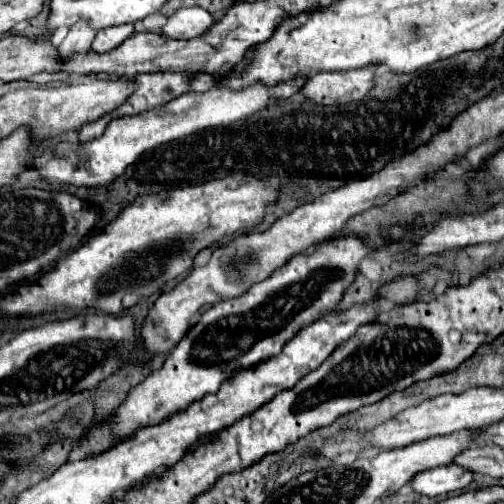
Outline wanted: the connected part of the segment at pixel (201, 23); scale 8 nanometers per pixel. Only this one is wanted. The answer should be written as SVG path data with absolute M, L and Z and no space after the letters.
M199 6L181 8L173 16L167 18L167 24L163 26L163 34L169 38L189 40L189 38L197 38L197 36L205 34L213 24L215 24L215 20L207 10L203 10Z

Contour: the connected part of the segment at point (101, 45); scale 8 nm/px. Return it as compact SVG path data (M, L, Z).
M125 24L121 28L105 28L105 32L97 32L91 50L101 54L101 52L109 52L113 48L117 48L125 38L129 38L133 34L133 26Z

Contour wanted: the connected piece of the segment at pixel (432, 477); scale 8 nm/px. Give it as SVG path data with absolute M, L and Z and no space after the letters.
M449 464L449 466L439 466L433 470L419 472L411 480L411 488L417 494L433 498L433 496L443 496L467 488L471 484L471 478L473 474L465 472L463 468L453 468L453 464Z

